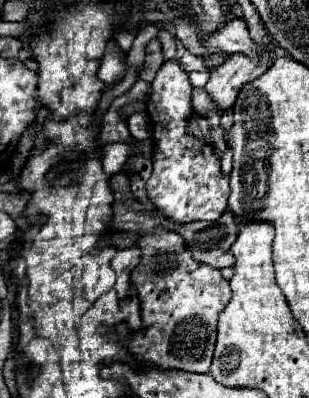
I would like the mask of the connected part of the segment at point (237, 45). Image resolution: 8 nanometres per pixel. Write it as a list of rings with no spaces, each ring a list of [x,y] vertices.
[[[230,19],[224,29],[210,35],[206,47],[212,51],[222,49],[226,53],[246,53],[246,57],[254,57],[254,61],[258,61],[258,49],[248,35],[244,19]]]

